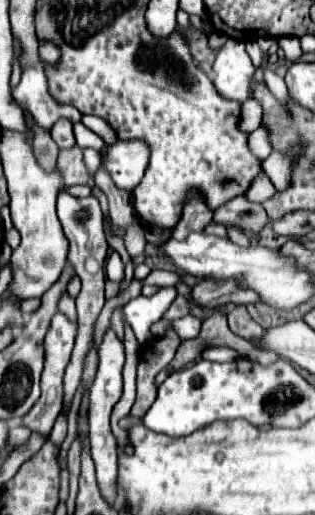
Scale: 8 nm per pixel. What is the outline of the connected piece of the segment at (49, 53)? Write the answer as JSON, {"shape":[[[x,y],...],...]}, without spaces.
{"shape":[[[40,42],[40,58],[50,64],[56,66],[60,62],[60,48],[52,42]]]}

